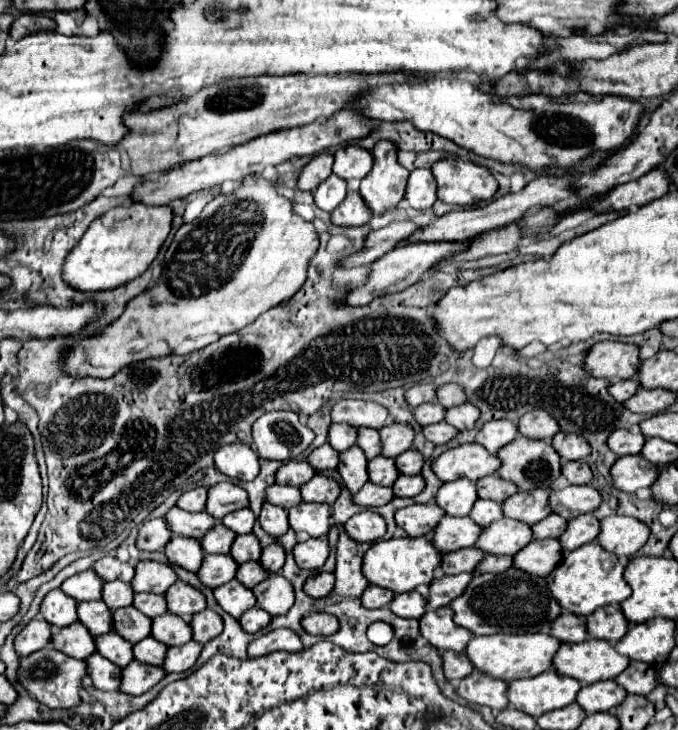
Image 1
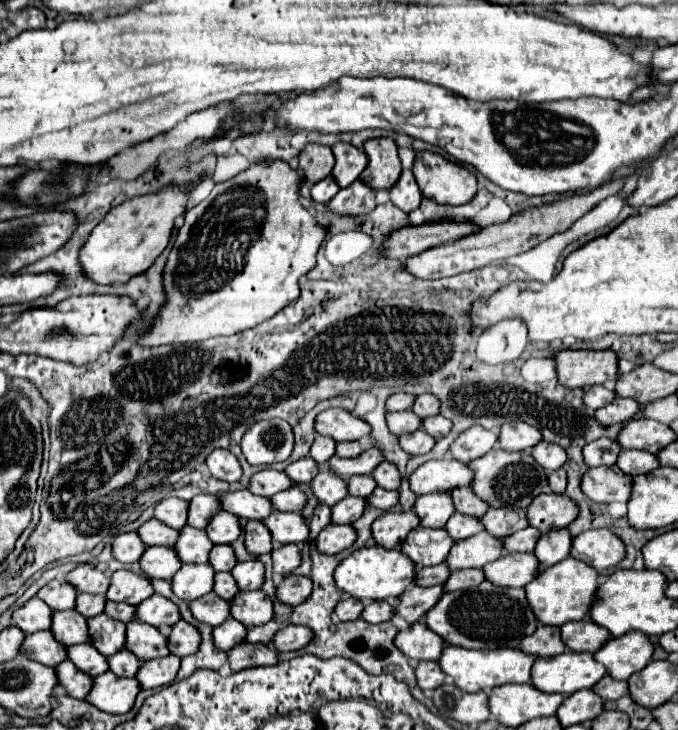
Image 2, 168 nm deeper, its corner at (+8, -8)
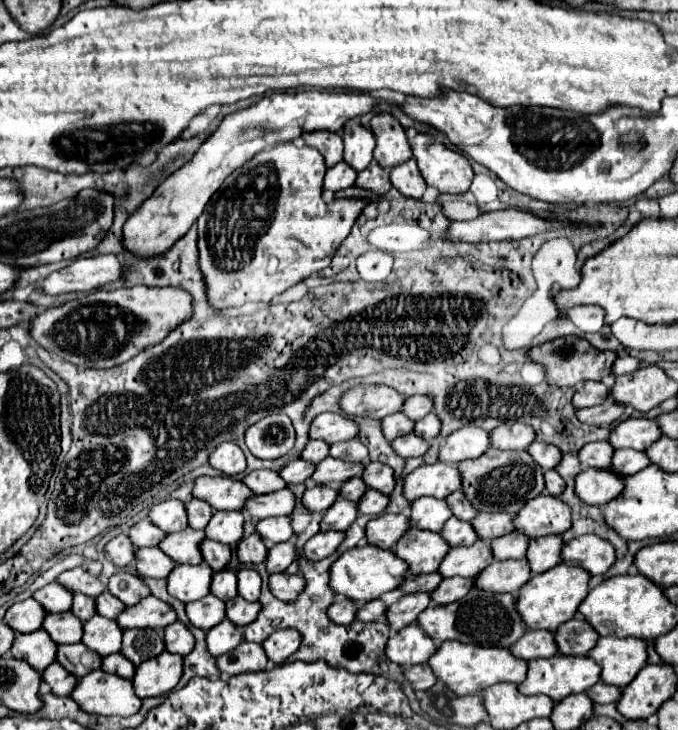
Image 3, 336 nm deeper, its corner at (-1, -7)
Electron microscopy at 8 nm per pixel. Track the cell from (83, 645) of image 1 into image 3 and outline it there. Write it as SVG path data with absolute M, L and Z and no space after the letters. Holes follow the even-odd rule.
M40 629L28 635L16 635L10 653L16 659L24 659L30 667L36 667L36 671L44 671L44 667L56 661L56 643Z

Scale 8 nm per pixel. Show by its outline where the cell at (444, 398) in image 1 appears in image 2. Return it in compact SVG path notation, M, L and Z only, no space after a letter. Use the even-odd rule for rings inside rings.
M421 394L421 396L417 396L417 398L415 398L415 404L413 404L413 412L415 412L417 416L423 416L423 418L427 418L427 416L437 416L437 414L439 414L439 408L441 408L439 398L437 398L437 396L431 396L431 394Z

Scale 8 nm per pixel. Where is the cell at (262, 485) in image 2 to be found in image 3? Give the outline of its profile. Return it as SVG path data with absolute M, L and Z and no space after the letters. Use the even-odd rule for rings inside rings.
M262 469L262 471L252 471L248 473L244 479L244 485L248 489L252 489L252 493L256 495L264 495L264 493L272 493L278 489L284 489L286 483L280 479L280 475L276 471L270 469Z

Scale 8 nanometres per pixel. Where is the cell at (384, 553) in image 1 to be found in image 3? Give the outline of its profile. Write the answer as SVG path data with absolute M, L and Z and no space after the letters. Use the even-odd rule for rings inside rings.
M374 545L354 547L344 551L330 567L330 585L336 595L344 595L352 601L372 601L378 599L382 593L396 589L408 573L408 567L404 561L400 561L392 551L378 549Z

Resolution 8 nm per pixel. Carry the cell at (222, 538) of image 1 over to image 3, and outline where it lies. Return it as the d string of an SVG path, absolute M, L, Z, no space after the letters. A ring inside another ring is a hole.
M184 529L180 533L168 533L162 541L160 541L160 549L176 563L190 563L196 565L202 561L200 555L200 541L204 539L204 531L196 531L196 529Z

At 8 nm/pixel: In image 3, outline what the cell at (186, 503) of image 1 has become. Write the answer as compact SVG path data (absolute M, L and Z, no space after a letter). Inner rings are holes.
M164 501L164 503L158 503L158 505L154 505L150 509L148 517L164 533L182 531L182 529L188 527L186 509L184 509L184 503L180 503L180 501Z

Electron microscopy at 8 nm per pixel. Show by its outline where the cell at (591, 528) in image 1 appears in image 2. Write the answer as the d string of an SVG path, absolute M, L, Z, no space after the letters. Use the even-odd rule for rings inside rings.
M567 528L543 534L535 548L535 556L539 558L539 568L545 570L567 558L571 554L571 544L573 544L573 536L571 532L567 532Z

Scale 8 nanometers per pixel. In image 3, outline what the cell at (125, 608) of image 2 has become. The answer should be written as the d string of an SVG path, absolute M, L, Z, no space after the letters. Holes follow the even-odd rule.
M104 591L100 593L96 599L96 613L108 619L116 619L122 611L124 611L124 603L120 603L120 599L116 599L112 593Z

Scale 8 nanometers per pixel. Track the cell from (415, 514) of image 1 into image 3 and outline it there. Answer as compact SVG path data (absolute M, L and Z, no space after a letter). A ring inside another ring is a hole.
M382 513L368 523L366 539L370 545L376 545L380 549L392 549L400 535L404 535L404 531L408 529L408 517Z

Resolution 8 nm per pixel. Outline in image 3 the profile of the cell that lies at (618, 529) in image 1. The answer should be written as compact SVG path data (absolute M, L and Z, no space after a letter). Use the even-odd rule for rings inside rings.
M596 535L576 537L562 547L562 563L582 567L590 575L604 575L614 561L614 547Z

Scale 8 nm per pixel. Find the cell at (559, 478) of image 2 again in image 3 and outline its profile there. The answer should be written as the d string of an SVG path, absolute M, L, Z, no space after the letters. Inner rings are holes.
M550 469L550 471L544 473L544 483L546 483L546 493L552 495L552 497L560 497L560 493L566 487L564 485L564 479L554 469Z

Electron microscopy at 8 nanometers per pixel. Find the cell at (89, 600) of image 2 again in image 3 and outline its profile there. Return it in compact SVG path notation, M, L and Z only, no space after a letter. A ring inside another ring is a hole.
M74 593L74 601L72 601L72 609L70 609L80 621L88 621L94 613L96 613L96 605L92 597Z

